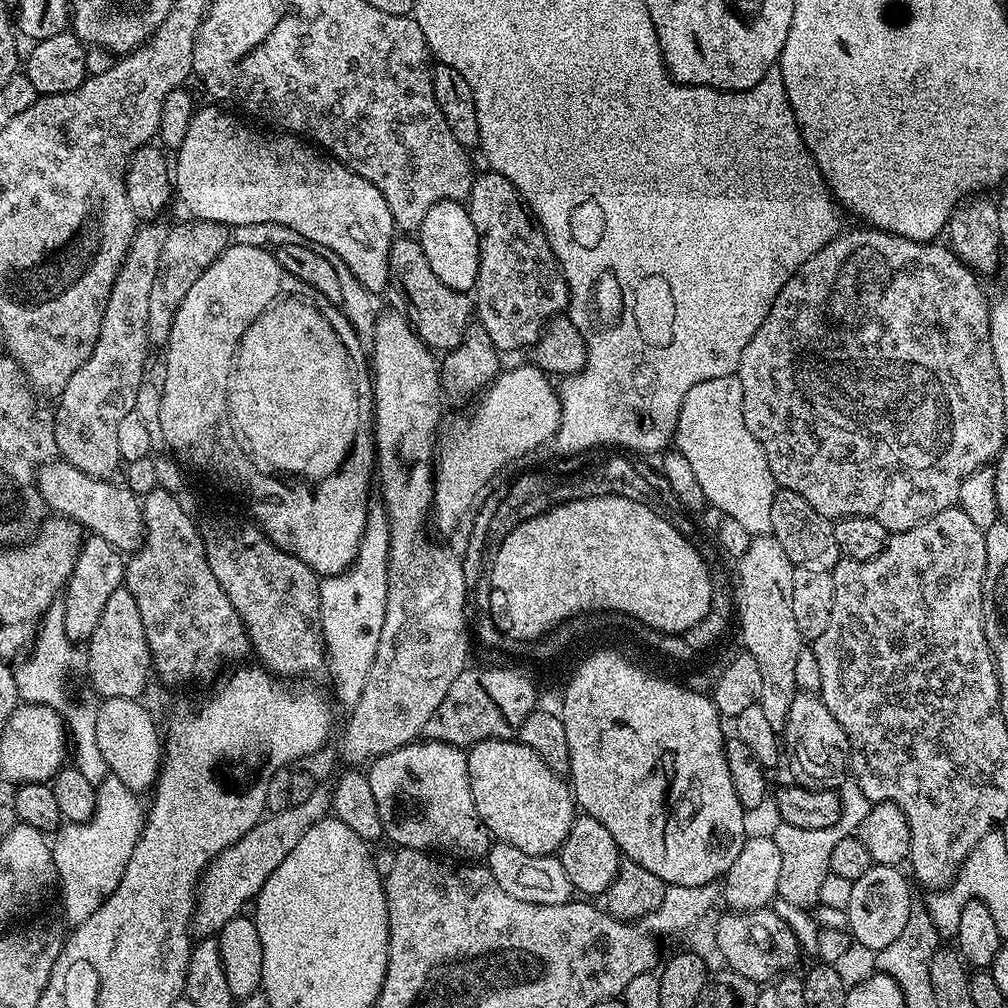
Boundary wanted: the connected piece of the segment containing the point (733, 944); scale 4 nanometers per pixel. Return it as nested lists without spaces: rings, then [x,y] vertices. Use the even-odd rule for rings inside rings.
[[[756,908],[752,912],[725,911],[725,916],[716,924],[716,948],[731,971],[750,978],[761,986],[787,973],[802,956],[800,944],[794,938],[790,926],[778,918],[771,908]]]

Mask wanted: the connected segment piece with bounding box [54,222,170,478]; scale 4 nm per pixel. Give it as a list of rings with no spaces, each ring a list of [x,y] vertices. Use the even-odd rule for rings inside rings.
[[[144,222],[137,227],[136,233],[132,235],[132,241],[128,247],[128,253],[118,274],[114,278],[114,286],[110,290],[110,298],[106,302],[106,310],[102,314],[102,330],[98,334],[98,342],[94,346],[94,350],[90,354],[90,358],[86,358],[86,362],[82,362],[82,366],[78,366],[78,370],[74,370],[74,378],[70,378],[70,382],[66,382],[66,390],[62,390],[62,394],[58,397],[58,403],[55,405],[54,415],[56,421],[54,422],[54,438],[56,439],[57,453],[63,459],[67,460],[69,464],[73,464],[78,470],[82,470],[86,474],[91,476],[98,476],[101,478],[111,477],[112,471],[116,467],[121,467],[122,461],[118,454],[118,426],[122,422],[122,418],[126,418],[126,414],[130,414],[135,410],[135,399],[138,395],[138,388],[146,381],[146,375],[144,375],[144,367],[148,364],[148,352],[150,353],[150,345],[148,342],[148,335],[146,334],[146,317],[147,309],[150,306],[150,290],[154,287],[154,278],[158,274],[158,262],[160,261],[160,255],[162,254],[162,246],[166,242],[168,233],[170,231],[169,225],[160,224],[164,222]]]

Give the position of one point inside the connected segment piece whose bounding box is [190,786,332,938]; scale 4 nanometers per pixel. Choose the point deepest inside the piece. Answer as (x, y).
(235, 875)

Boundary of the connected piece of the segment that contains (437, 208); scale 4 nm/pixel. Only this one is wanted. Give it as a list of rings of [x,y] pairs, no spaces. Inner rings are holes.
[[[443,200],[430,206],[430,210],[426,210],[426,218],[422,218],[418,239],[426,254],[426,262],[430,262],[430,270],[434,270],[450,290],[468,294],[475,289],[480,261],[478,230],[474,230],[474,222],[461,201]]]

